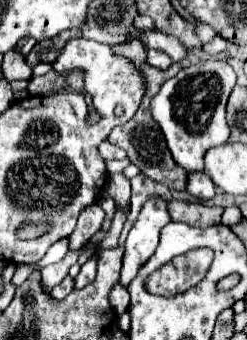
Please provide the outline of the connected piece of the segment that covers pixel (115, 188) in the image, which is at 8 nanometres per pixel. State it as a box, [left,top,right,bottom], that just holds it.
[106,174,130,204]

